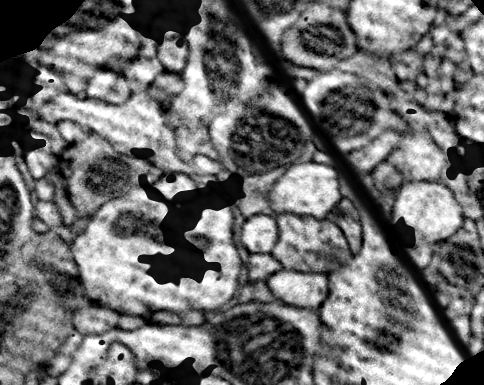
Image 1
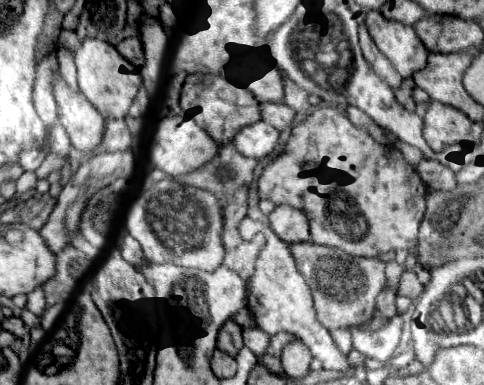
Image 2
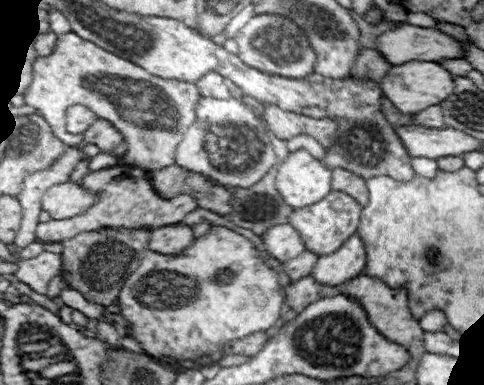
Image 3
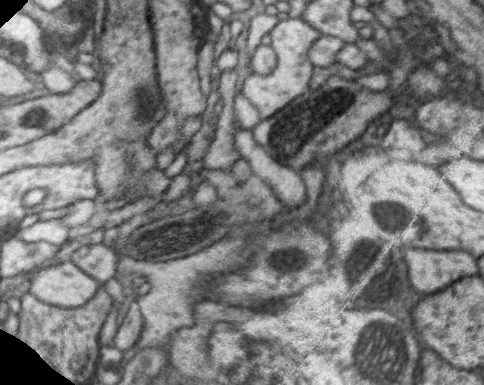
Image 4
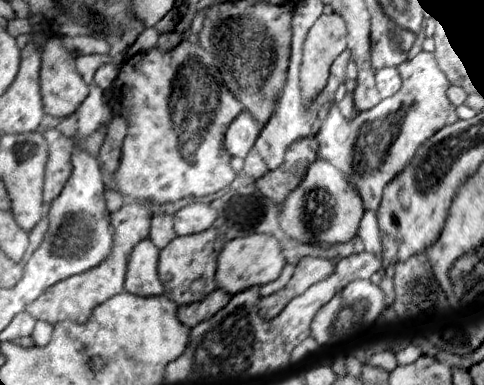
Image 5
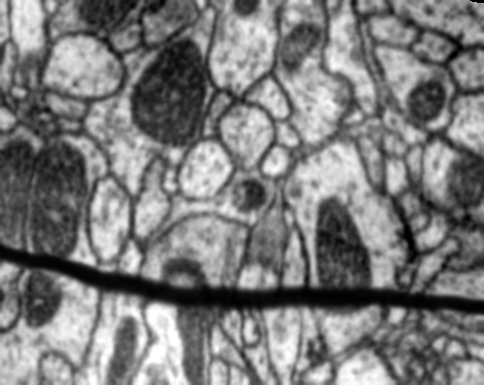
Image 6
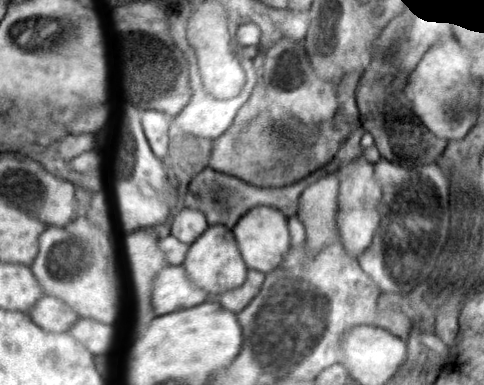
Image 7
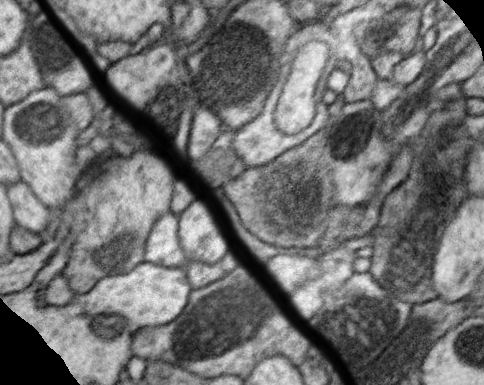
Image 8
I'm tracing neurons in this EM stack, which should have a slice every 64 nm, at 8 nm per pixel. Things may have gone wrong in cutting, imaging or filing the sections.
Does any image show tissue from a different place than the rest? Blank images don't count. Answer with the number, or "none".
4

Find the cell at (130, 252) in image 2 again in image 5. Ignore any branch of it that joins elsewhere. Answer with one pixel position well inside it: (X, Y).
(369, 230)

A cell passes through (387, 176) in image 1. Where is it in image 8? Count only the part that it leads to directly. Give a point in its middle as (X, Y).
(316, 377)

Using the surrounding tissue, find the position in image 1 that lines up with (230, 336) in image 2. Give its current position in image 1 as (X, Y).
(173, 54)

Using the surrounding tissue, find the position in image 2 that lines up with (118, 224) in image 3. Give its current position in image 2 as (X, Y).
(294, 284)

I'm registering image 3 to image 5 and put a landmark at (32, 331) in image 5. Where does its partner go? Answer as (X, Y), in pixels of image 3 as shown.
(437, 329)

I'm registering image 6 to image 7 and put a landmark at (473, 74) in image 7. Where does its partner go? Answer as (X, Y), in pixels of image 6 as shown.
(36, 324)

